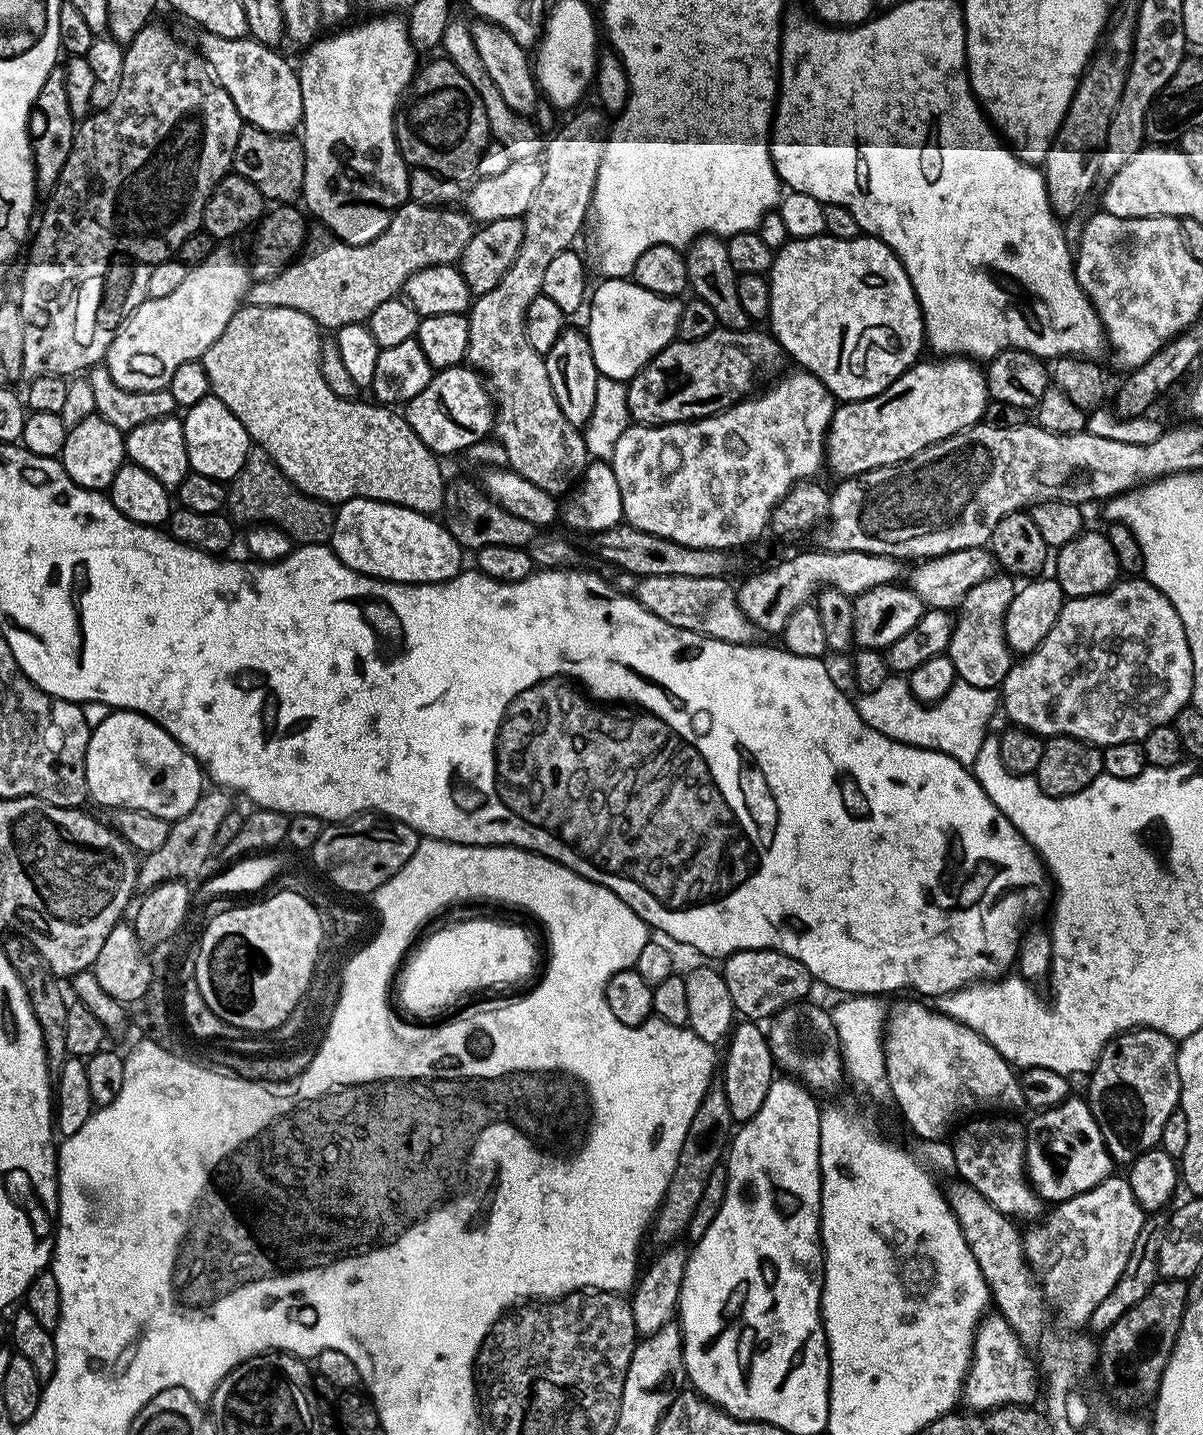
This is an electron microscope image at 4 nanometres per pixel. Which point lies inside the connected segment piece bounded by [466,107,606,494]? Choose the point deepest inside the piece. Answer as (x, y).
(543, 446)

